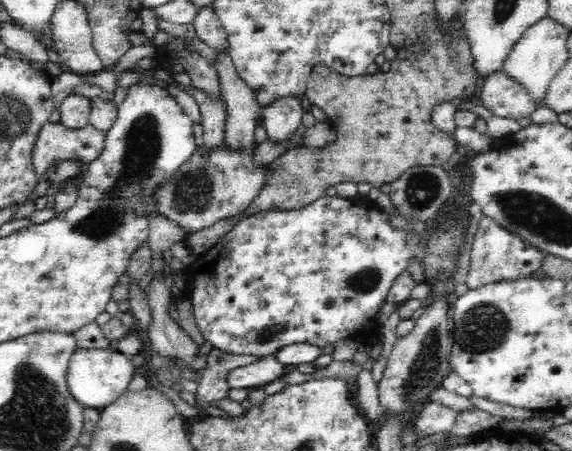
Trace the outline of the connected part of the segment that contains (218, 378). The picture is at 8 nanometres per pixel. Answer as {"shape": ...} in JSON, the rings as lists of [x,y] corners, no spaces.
{"shape":[[[212,347],[205,355],[205,367],[201,369],[198,380],[196,402],[199,407],[211,407],[215,401],[227,397],[225,375],[237,367],[245,367],[258,362],[256,355],[233,355],[222,349]]]}

